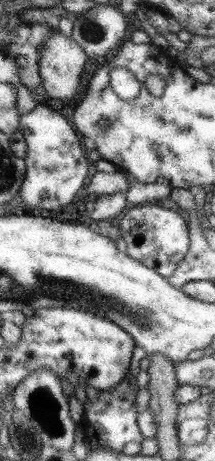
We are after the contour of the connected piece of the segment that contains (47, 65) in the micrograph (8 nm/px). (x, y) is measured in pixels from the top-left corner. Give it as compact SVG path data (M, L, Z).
M56 28L38 51L38 72L41 88L51 99L71 100L78 95L80 73L87 55L71 38Z

